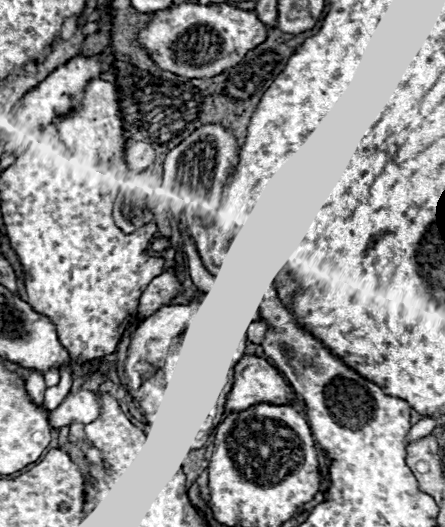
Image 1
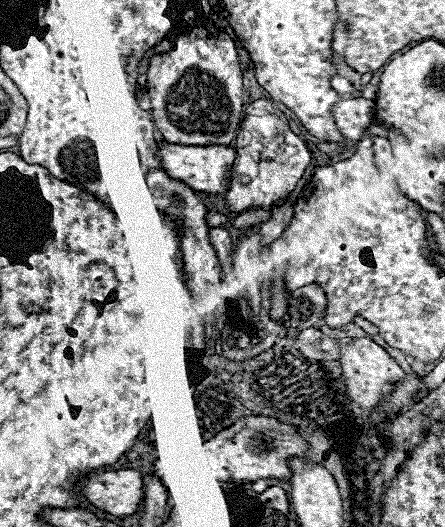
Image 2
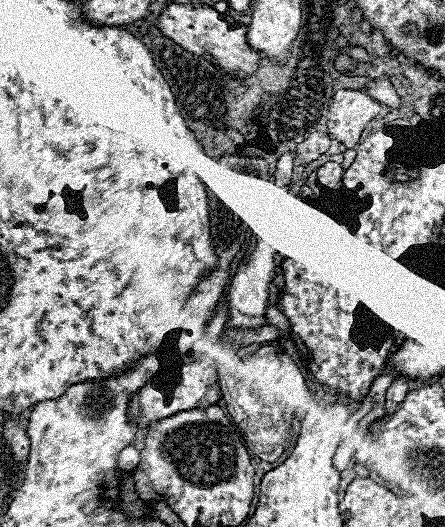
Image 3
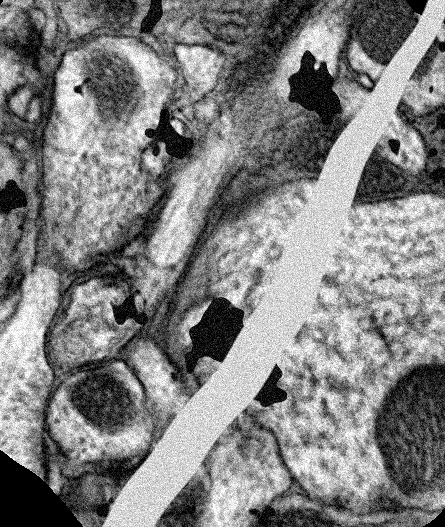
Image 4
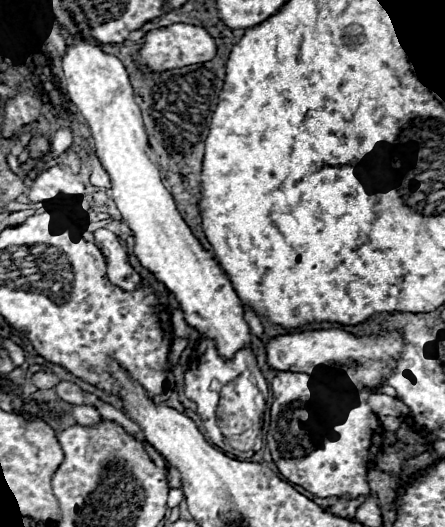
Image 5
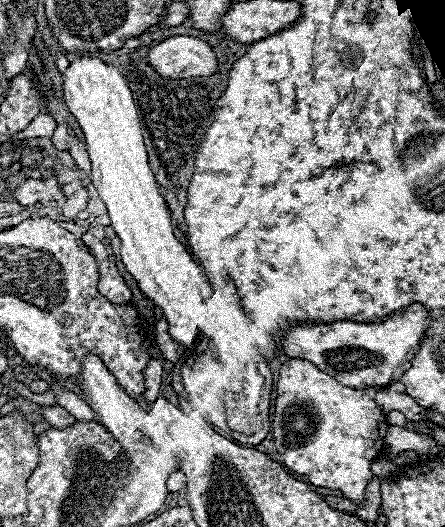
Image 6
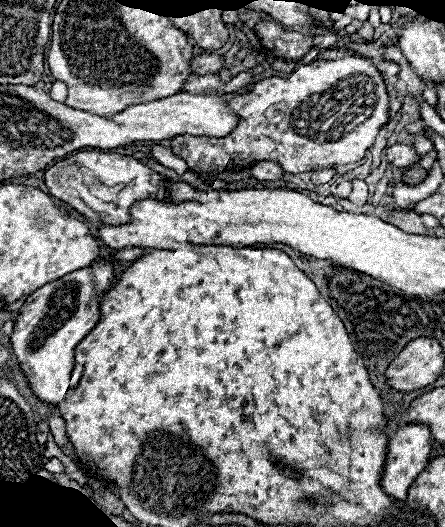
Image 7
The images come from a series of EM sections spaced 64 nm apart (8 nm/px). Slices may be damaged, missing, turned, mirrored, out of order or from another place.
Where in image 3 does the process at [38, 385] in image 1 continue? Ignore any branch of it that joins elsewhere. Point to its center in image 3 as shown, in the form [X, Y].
[395, 395]

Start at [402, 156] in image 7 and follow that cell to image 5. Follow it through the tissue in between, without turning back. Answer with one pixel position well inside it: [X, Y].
[60, 183]

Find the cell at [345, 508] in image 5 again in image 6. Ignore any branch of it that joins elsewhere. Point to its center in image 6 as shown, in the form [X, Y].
[344, 504]

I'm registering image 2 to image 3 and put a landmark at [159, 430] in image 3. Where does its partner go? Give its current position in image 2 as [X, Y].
[169, 125]

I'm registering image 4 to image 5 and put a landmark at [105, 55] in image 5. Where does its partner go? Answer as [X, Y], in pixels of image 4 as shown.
[335, 61]

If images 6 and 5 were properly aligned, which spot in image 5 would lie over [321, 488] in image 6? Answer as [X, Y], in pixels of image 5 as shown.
[321, 497]

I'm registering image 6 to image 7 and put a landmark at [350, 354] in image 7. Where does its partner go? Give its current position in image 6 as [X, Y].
[221, 118]

